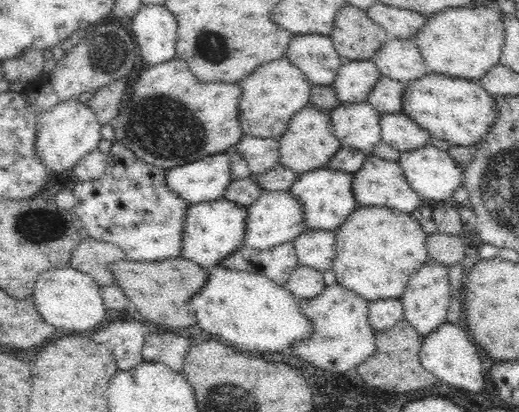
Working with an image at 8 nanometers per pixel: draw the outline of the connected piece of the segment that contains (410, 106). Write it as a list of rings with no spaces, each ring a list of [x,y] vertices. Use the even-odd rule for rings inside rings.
[[[427,73],[404,84],[402,112],[421,129],[426,129],[430,137],[443,139],[450,146],[473,147],[484,138],[498,116],[495,97],[483,89],[480,80]]]

